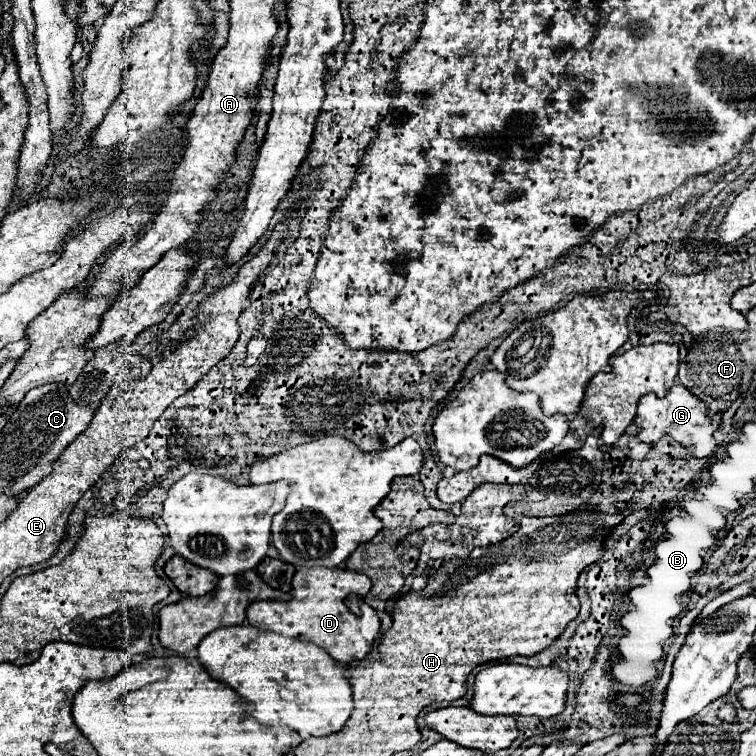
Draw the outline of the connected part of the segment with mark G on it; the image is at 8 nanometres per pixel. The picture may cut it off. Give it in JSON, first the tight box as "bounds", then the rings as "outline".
{"bounds":[637,383,721,443],"outline":[[[681,383],[673,385],[665,397],[655,397],[653,393],[643,395],[639,401],[637,419],[639,419],[639,439],[643,443],[657,443],[663,435],[671,435],[677,443],[687,443],[695,437],[711,435],[721,425],[721,413],[709,415],[707,405],[697,395],[691,395],[691,391]]]}

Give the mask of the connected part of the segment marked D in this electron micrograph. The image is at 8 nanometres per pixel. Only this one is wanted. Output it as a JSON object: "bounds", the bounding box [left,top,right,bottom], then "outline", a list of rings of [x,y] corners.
{"bounds":[247,567,381,665],"outline":[[[297,567],[297,573],[293,577],[293,599],[255,601],[251,603],[251,607],[247,607],[247,621],[261,631],[271,631],[299,641],[315,643],[343,665],[357,663],[375,645],[381,625],[373,607],[365,605],[365,611],[357,617],[347,609],[345,599],[351,593],[365,595],[369,589],[371,579],[357,571],[341,567]]]}

